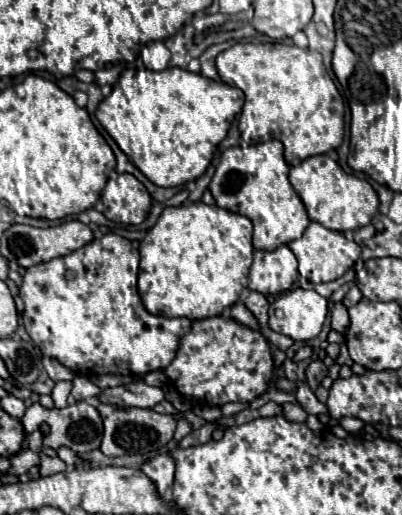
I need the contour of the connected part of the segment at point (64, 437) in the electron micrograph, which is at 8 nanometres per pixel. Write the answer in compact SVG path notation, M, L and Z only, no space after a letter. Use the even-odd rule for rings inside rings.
M78 401L78 403L68 405L64 409L56 409L56 407L46 409L40 403L32 403L26 409L26 415L22 419L22 425L24 425L26 433L36 431L42 423L46 423L50 427L50 433L44 435L44 445L46 447L52 447L52 449L68 447L68 449L72 449L76 453L90 453L90 451L100 447L100 441L102 441L102 419L100 419L98 411L86 401Z

